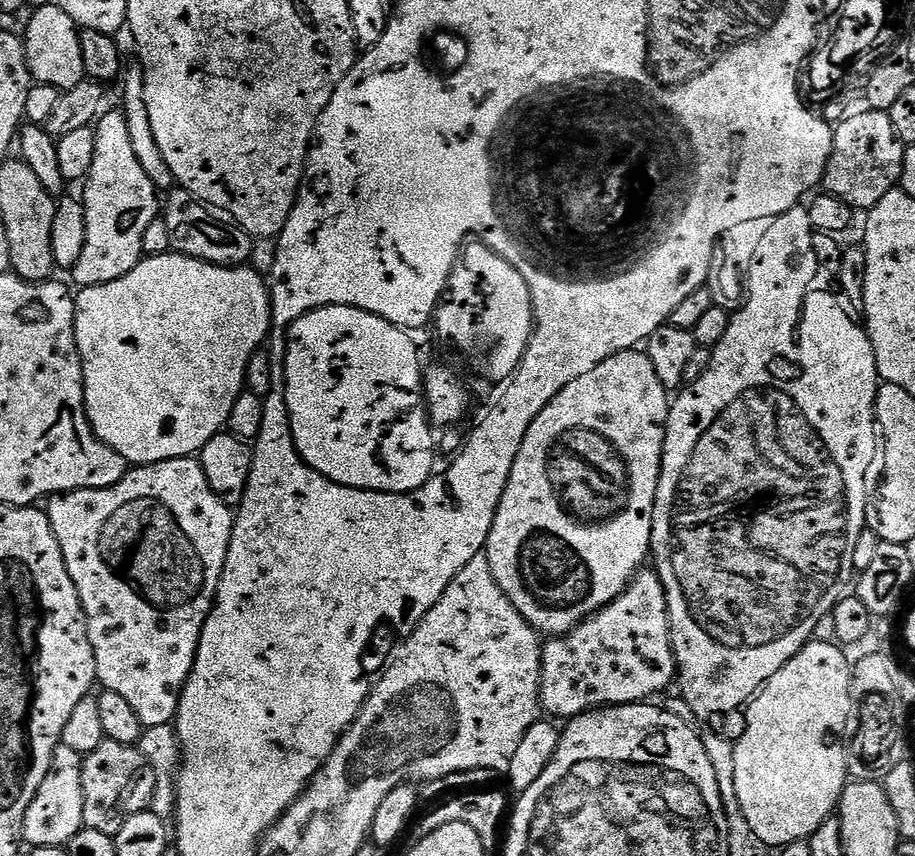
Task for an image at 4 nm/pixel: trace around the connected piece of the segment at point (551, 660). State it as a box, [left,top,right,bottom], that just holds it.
[540,570,678,718]

